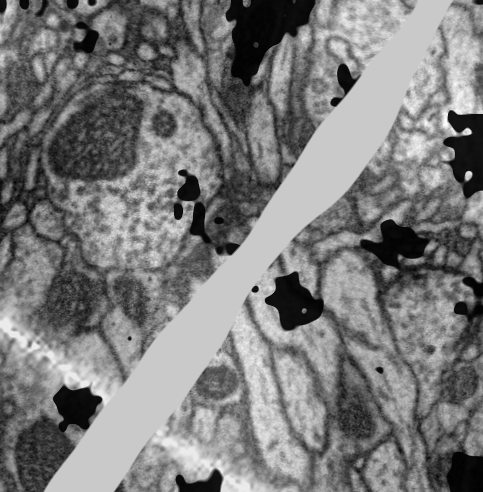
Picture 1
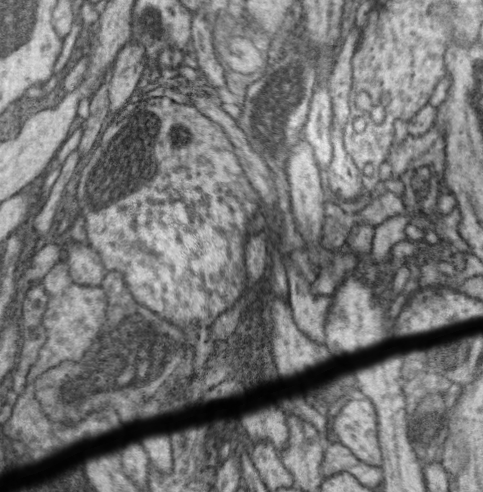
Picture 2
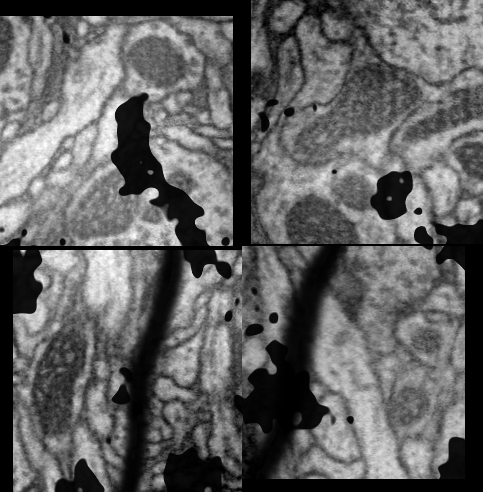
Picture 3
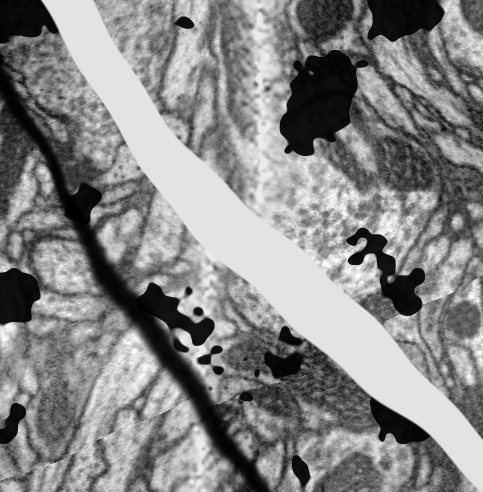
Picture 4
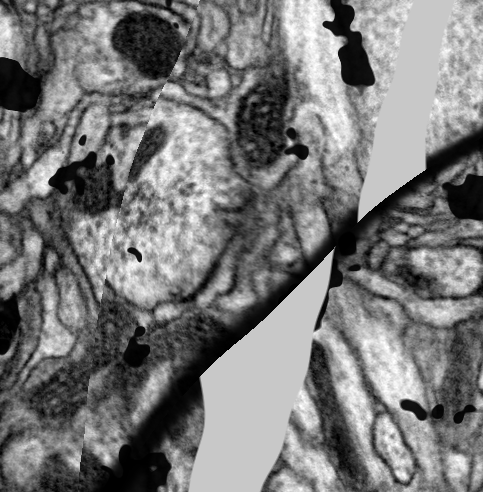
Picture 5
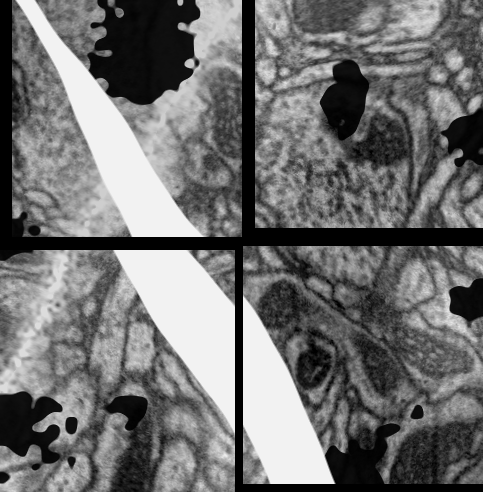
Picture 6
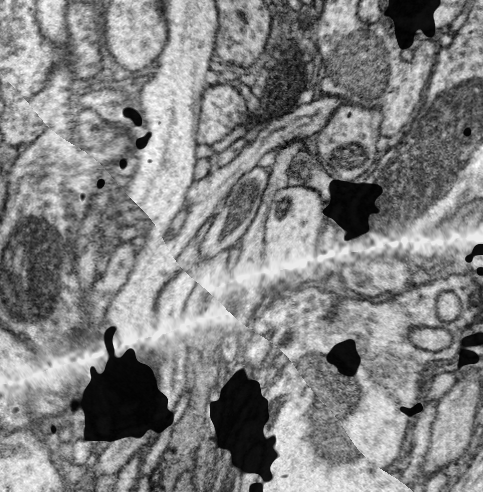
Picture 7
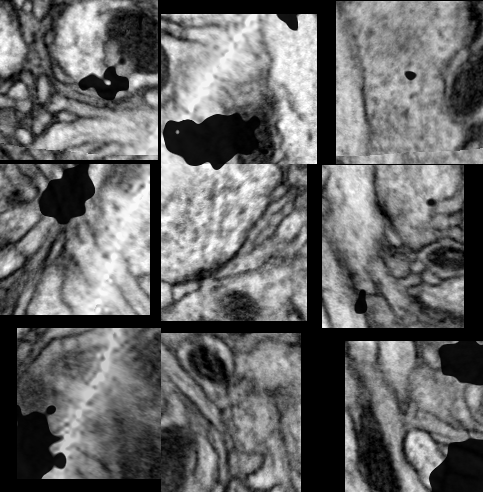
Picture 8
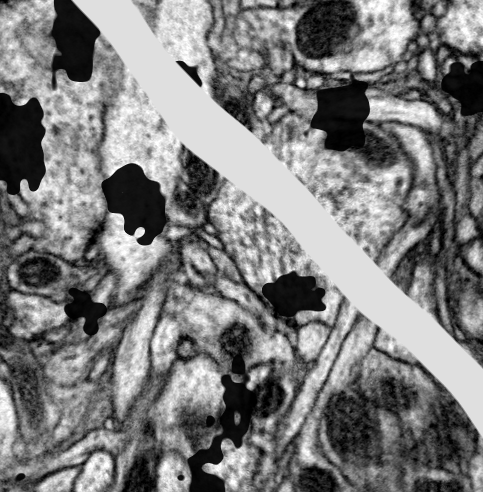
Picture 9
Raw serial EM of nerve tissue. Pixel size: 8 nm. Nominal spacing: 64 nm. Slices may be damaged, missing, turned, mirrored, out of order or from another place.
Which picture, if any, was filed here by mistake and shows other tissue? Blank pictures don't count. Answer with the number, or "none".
7

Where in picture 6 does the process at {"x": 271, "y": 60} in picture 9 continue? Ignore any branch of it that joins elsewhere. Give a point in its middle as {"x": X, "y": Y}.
{"x": 268, "y": 8}

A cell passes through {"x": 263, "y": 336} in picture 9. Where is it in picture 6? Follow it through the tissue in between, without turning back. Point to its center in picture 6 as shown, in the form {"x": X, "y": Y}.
{"x": 380, "y": 384}

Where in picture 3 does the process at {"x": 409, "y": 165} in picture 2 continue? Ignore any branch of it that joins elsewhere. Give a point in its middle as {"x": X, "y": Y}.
{"x": 183, "y": 365}

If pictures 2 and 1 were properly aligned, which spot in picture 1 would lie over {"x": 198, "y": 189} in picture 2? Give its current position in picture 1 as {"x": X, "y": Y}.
{"x": 172, "y": 183}

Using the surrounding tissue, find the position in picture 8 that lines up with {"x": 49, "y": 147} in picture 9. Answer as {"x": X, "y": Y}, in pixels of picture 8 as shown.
{"x": 413, "y": 134}

